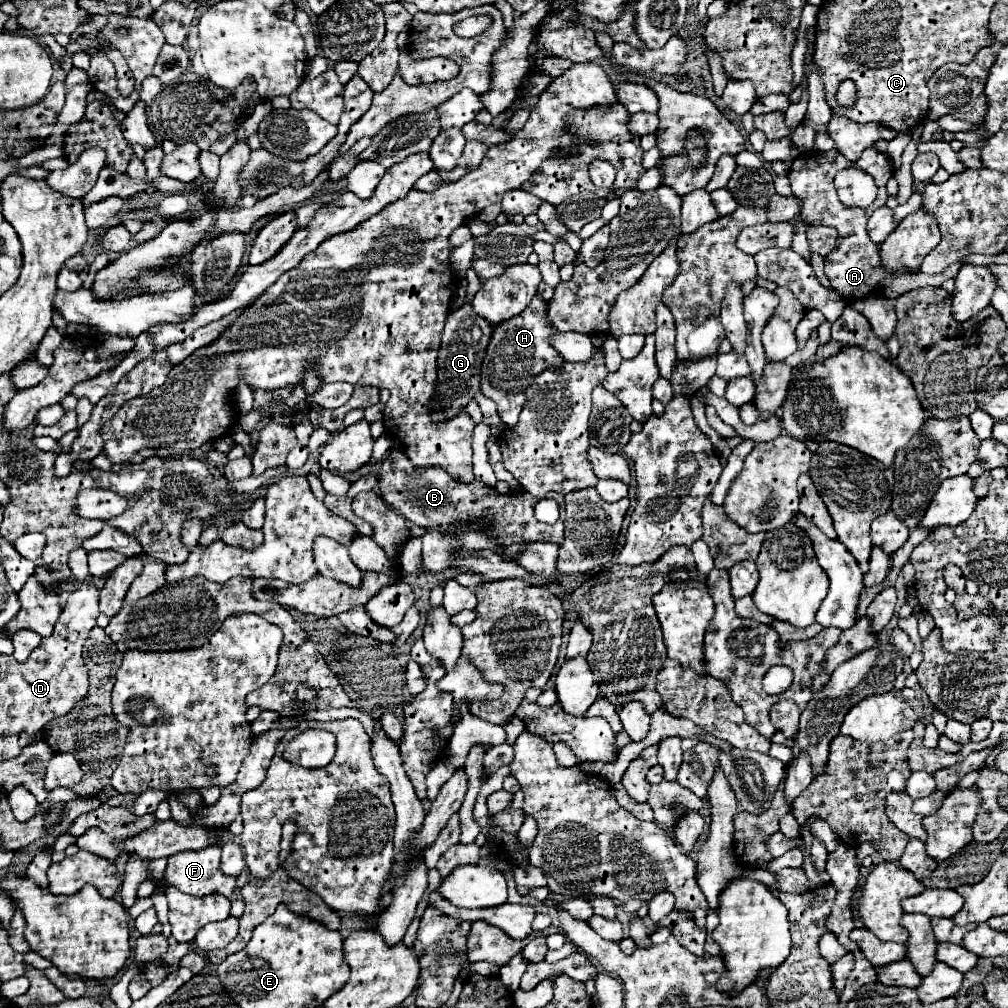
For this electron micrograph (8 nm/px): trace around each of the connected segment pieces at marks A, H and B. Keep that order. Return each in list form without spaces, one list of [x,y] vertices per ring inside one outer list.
[[[811,149],[811,151],[803,151],[803,153],[791,163],[787,177],[789,177],[789,181],[791,181],[793,193],[803,199],[801,219],[803,219],[807,225],[833,225],[833,227],[839,231],[837,247],[825,257],[825,275],[827,275],[827,279],[831,281],[831,287],[833,287],[839,295],[843,295],[843,297],[847,297],[847,299],[865,299],[881,281],[893,279],[893,277],[901,277],[901,275],[907,273],[907,271],[899,269],[899,271],[893,271],[893,273],[891,273],[891,271],[881,263],[879,245],[873,243],[873,241],[869,239],[869,233],[867,233],[867,221],[869,221],[871,213],[873,213],[877,207],[881,207],[881,205],[887,203],[887,189],[885,189],[885,185],[887,185],[887,181],[893,177],[891,161],[889,161],[883,153],[879,153],[877,149],[865,149],[863,155],[857,159],[855,165],[857,165],[859,169],[867,171],[867,173],[875,179],[875,183],[877,183],[877,187],[879,187],[879,195],[877,195],[875,203],[869,205],[867,209],[851,209],[851,207],[841,205],[841,201],[839,201],[839,197],[837,197],[837,191],[835,191],[835,187],[833,187],[833,177],[835,177],[835,173],[841,171],[841,169],[845,169],[845,167],[851,167],[851,165],[853,165],[853,163],[851,163],[849,159],[845,159],[837,149],[831,149],[831,151],[817,151],[817,149]]]
[[[535,295],[521,315],[493,327],[481,365],[481,393],[495,401],[499,417],[507,427],[517,425],[517,417],[527,401],[525,389],[533,383],[533,379],[549,367],[561,367],[565,361],[557,351],[553,351],[551,333],[553,325],[547,319],[547,301],[541,295]]]
[[[401,449],[389,451],[387,459],[381,463],[381,473],[377,483],[379,483],[379,493],[383,501],[387,501],[395,511],[399,511],[411,523],[421,527],[445,531],[447,527],[457,525],[461,521],[473,523],[481,517],[493,515],[495,535],[503,541],[505,547],[511,547],[509,551],[505,551],[505,555],[501,555],[503,559],[509,559],[509,561],[513,561],[513,555],[517,553],[519,545],[525,541],[551,541],[557,545],[563,543],[563,519],[559,519],[555,525],[539,523],[533,515],[533,507],[539,499],[529,495],[527,491],[513,491],[511,495],[509,493],[499,495],[495,487],[477,479],[471,483],[459,483],[441,469],[413,467]]]

